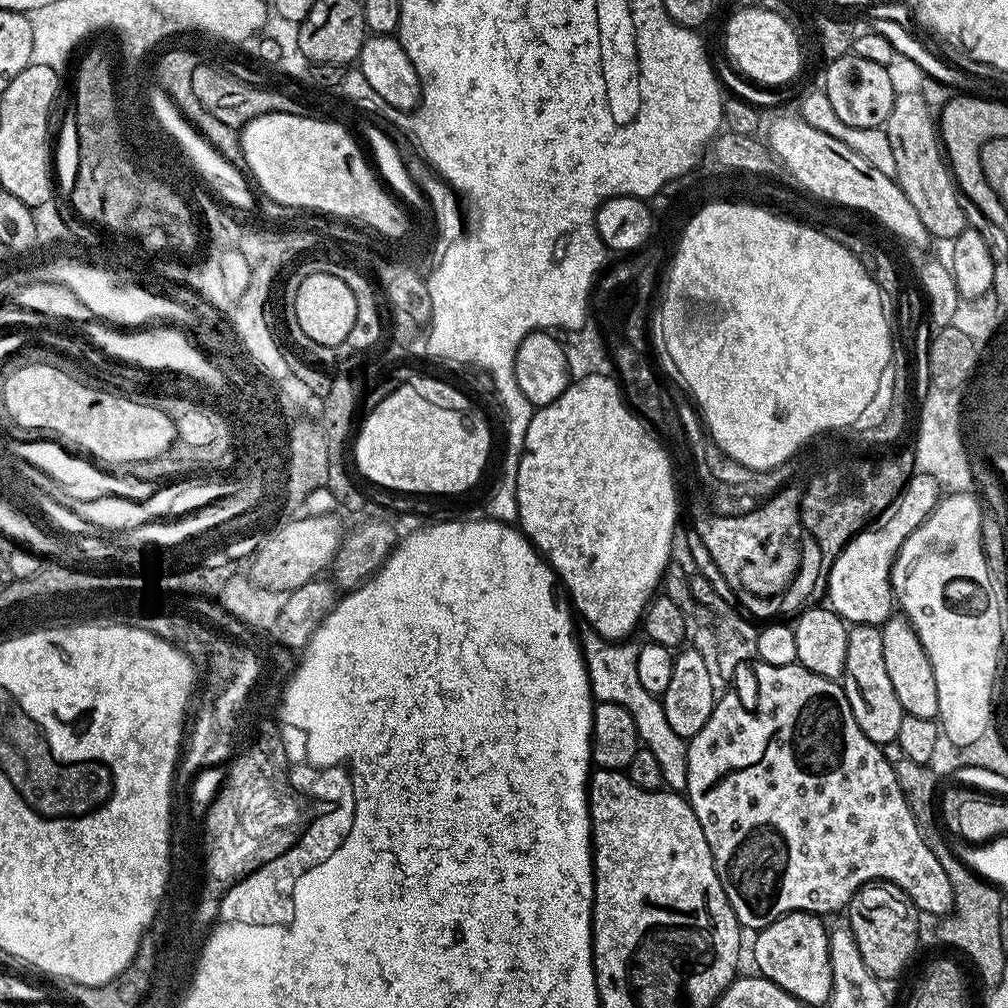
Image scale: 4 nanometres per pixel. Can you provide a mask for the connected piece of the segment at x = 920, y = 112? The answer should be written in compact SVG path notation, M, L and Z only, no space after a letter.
M901 91L890 110L886 131L894 150L894 179L910 200L910 206L918 210L918 218L922 218L922 226L926 226L929 237L933 241L953 242L969 227L970 220L964 213L965 201L952 179L952 169L940 143L937 117L922 97L920 92Z

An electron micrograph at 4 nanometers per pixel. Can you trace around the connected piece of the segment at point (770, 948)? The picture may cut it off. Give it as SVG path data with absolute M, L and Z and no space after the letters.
M791 912L770 926L759 929L755 943L755 961L759 975L777 984L786 994L798 998L805 1006L827 1005L832 995L829 929L815 912Z

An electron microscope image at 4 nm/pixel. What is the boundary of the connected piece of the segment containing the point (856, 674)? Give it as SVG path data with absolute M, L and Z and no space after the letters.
M853 624L848 628L846 638L846 660L842 675L844 693L850 702L850 710L854 710L854 722L858 722L858 730L870 738L870 742L881 746L893 743L899 726L905 716L902 702L898 702L898 694L894 694L894 685L890 682L890 674L886 670L885 650L882 650L882 631L874 624Z

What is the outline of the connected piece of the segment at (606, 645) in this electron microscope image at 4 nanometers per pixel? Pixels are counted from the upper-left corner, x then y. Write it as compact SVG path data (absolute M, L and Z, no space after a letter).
M591 630L585 633L582 636L582 651L593 701L614 702L629 712L630 718L634 718L641 745L648 748L662 766L665 785L671 791L683 793L688 787L688 746L685 737L674 734L670 722L666 722L666 710L661 697L650 694L642 687L642 682L638 682L636 659L640 653L640 644L604 640Z

